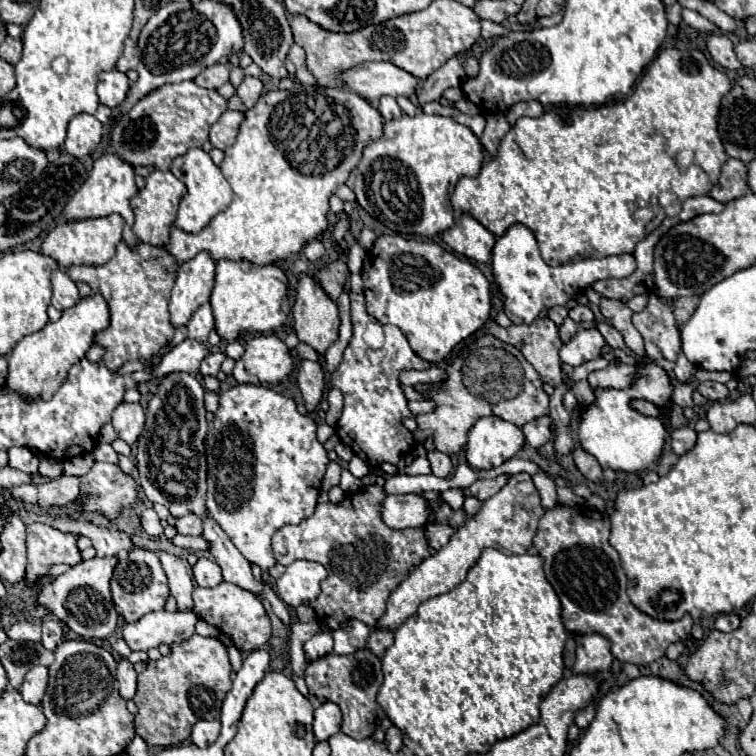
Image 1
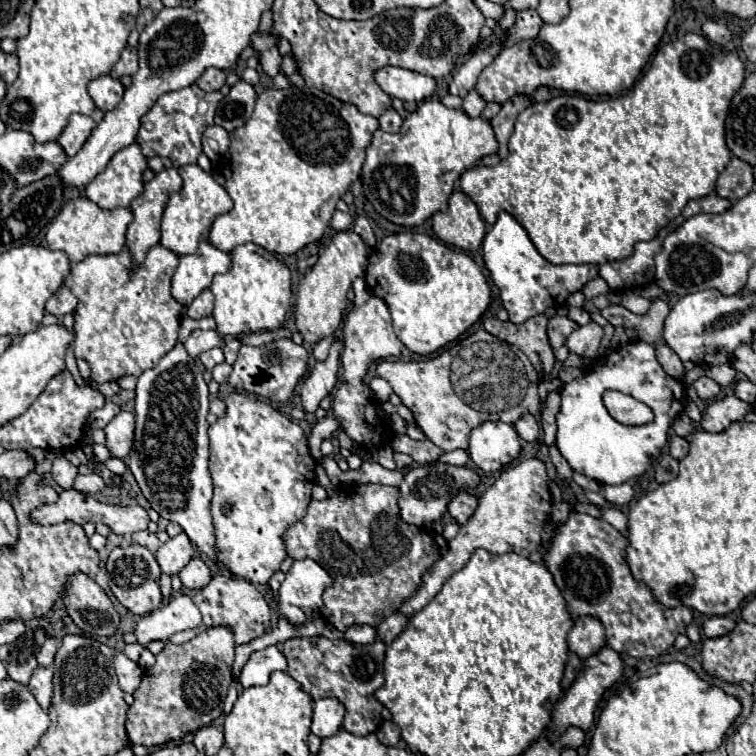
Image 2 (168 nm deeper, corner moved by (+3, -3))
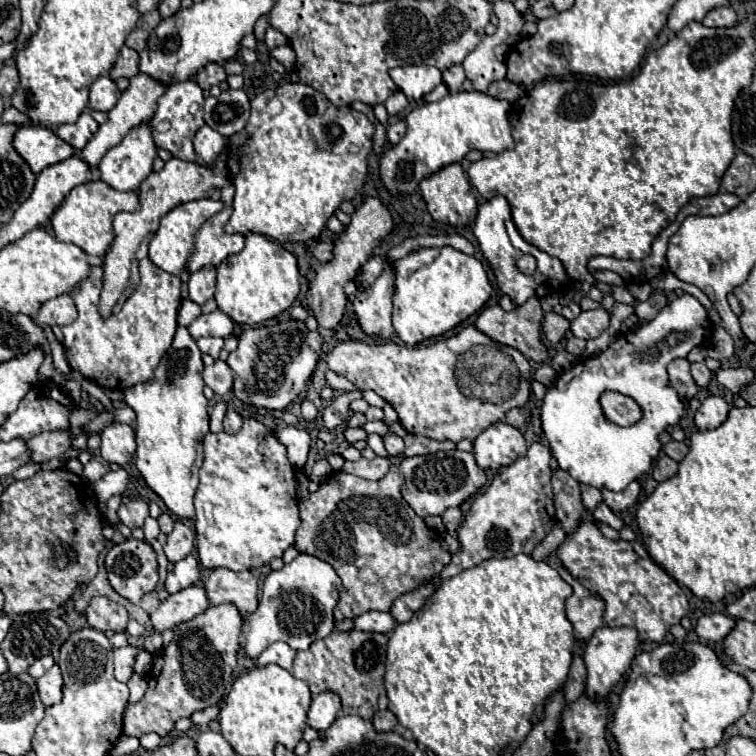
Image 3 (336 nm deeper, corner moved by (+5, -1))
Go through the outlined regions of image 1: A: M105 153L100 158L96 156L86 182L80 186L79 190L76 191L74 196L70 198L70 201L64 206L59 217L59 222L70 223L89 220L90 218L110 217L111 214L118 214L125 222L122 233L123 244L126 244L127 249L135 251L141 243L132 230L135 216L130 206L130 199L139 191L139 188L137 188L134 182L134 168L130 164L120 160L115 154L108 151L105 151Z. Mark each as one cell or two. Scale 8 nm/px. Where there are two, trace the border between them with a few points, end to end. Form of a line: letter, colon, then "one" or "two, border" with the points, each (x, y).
A: one

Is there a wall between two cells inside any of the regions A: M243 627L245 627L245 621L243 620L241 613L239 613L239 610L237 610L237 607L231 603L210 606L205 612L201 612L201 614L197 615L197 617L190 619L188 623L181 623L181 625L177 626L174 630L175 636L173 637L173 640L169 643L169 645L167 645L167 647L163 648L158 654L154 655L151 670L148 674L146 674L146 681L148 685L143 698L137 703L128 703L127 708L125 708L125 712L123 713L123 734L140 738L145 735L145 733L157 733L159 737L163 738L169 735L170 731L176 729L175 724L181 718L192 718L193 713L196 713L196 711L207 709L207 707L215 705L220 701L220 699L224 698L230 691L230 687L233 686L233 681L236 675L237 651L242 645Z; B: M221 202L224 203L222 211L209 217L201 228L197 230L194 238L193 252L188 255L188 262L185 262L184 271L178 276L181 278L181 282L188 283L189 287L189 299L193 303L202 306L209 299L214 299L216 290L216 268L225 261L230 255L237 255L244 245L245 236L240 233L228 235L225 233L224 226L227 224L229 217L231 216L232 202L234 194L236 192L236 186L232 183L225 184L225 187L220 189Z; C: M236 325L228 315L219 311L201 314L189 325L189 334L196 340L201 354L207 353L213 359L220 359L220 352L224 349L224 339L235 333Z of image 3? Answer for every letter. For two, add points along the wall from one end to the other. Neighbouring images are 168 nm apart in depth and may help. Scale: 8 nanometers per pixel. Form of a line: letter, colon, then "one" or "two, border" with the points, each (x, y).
A: one
B: two, border (215, 268), (212, 266), (202, 267), (188, 278), (188, 282)
C: two, border (196, 340), (202, 336), (218, 336), (223, 340)

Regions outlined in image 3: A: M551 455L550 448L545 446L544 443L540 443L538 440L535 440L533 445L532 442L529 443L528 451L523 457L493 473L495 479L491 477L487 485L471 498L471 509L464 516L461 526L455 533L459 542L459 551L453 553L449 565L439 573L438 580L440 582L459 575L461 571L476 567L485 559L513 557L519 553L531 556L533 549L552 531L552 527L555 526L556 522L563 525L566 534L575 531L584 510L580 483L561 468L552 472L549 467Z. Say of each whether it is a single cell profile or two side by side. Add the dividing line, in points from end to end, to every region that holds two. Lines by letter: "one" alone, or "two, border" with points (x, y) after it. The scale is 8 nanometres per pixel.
A: two, border (552, 472), (550, 483), (556, 521)

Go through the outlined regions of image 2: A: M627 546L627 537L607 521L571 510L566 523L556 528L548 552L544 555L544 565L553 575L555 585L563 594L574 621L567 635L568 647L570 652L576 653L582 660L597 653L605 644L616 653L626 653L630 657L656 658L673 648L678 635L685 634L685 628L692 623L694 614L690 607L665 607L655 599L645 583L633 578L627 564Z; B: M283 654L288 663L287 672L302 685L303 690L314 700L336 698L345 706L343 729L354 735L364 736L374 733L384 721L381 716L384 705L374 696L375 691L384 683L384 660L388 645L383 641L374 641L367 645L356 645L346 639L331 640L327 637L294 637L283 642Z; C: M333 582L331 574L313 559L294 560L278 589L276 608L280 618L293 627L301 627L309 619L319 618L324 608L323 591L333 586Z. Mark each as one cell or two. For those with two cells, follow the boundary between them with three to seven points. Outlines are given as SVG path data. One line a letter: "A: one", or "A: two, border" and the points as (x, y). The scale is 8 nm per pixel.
A: two, border (574, 622), (579, 616), (594, 616), (603, 627), (606, 643)
B: one
C: one

